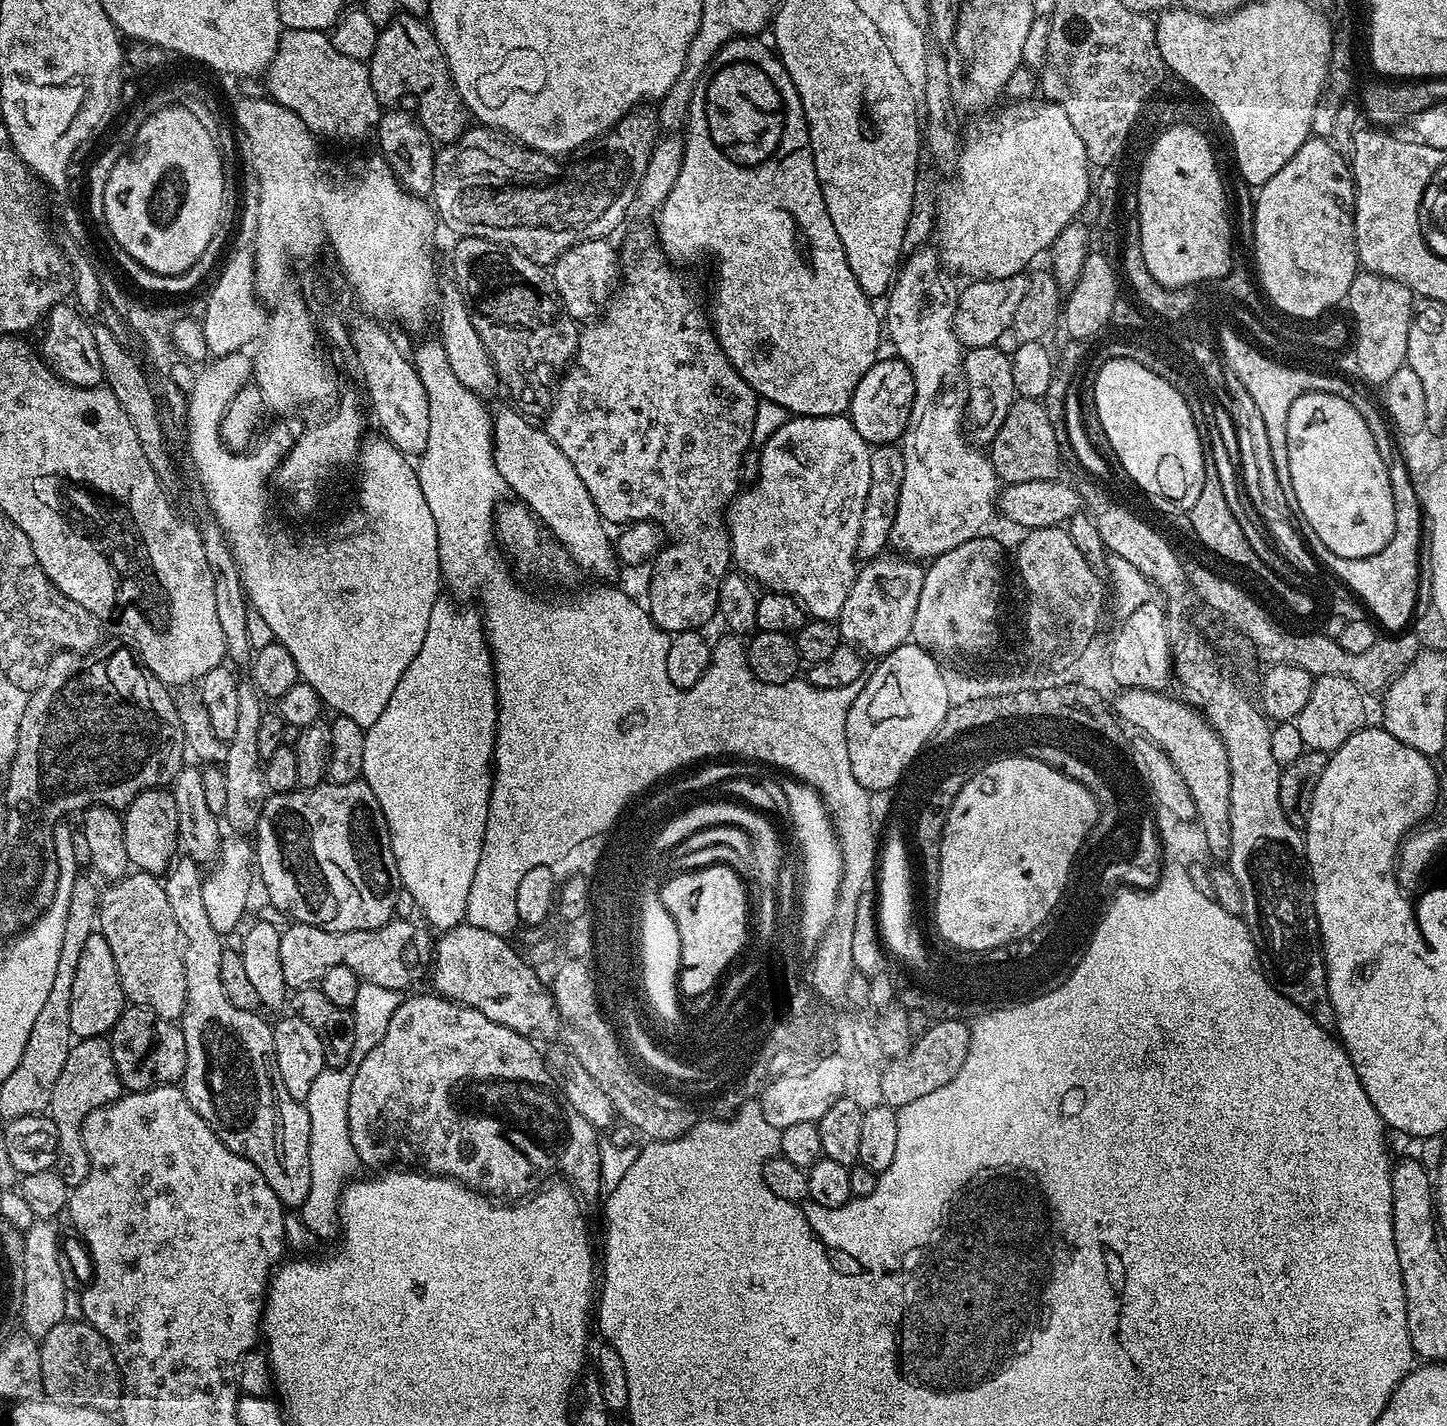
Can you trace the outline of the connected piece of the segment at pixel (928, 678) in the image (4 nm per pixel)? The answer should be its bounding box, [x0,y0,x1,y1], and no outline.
[846,642,950,792]

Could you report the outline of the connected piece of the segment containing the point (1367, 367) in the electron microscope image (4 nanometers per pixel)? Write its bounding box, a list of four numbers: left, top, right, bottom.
[1346,271,1414,386]

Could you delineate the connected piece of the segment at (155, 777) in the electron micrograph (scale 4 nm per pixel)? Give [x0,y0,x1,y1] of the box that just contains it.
[15,646,186,814]

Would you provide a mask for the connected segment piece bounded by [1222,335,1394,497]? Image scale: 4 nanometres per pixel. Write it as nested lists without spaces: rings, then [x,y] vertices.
[[[1224,335],[1224,343],[1225,349],[1222,352],[1222,360],[1223,363],[1226,365],[1227,371],[1231,373],[1231,375],[1237,376],[1240,381],[1242,381],[1242,386],[1246,386],[1246,391],[1250,393],[1250,398],[1254,398],[1254,406],[1258,406],[1258,414],[1262,414],[1262,422],[1266,426],[1266,438],[1270,441],[1270,458],[1274,458],[1274,474],[1278,474],[1278,483],[1282,486],[1282,490],[1285,491],[1286,495],[1291,497],[1292,494],[1292,483],[1290,482],[1290,454],[1286,450],[1286,434],[1284,433],[1284,418],[1287,416],[1288,411],[1290,410],[1290,406],[1294,406],[1294,398],[1302,398],[1302,394],[1306,394],[1307,392],[1334,392],[1339,394],[1342,398],[1346,398],[1350,401],[1351,404],[1356,407],[1358,410],[1358,414],[1362,414],[1366,418],[1366,426],[1370,426],[1370,434],[1374,434],[1374,438],[1376,439],[1377,443],[1385,443],[1385,439],[1393,436],[1394,432],[1393,429],[1390,427],[1389,421],[1386,419],[1385,413],[1381,411],[1378,407],[1377,401],[1376,404],[1372,400],[1367,400],[1366,397],[1363,396],[1362,393],[1359,392],[1358,389],[1355,388],[1354,385],[1351,384],[1348,380],[1343,380],[1340,376],[1330,376],[1334,374],[1329,374],[1327,371],[1324,370],[1315,370],[1315,371],[1308,371],[1306,369],[1298,368],[1293,366],[1291,363],[1288,362],[1281,362],[1279,359],[1273,358],[1271,360],[1271,355],[1265,354],[1251,339],[1245,338],[1243,341],[1236,340],[1232,335]]]

